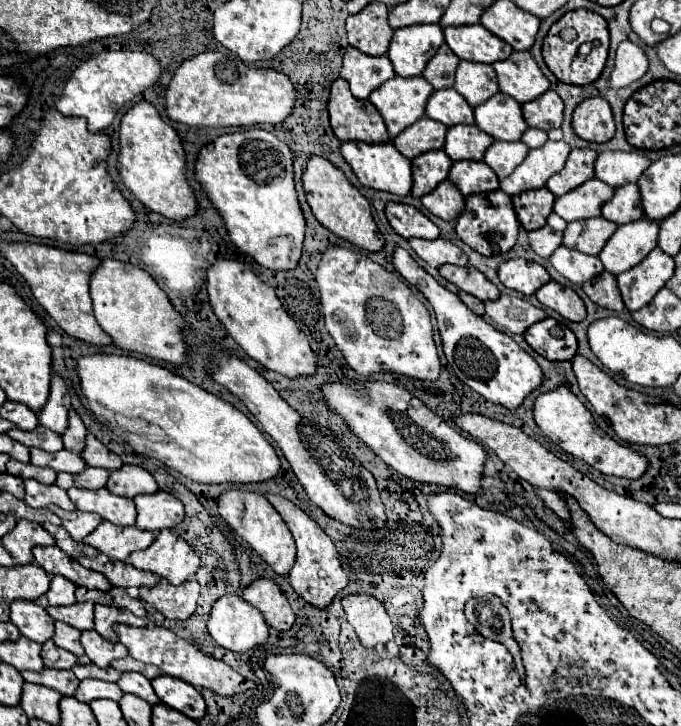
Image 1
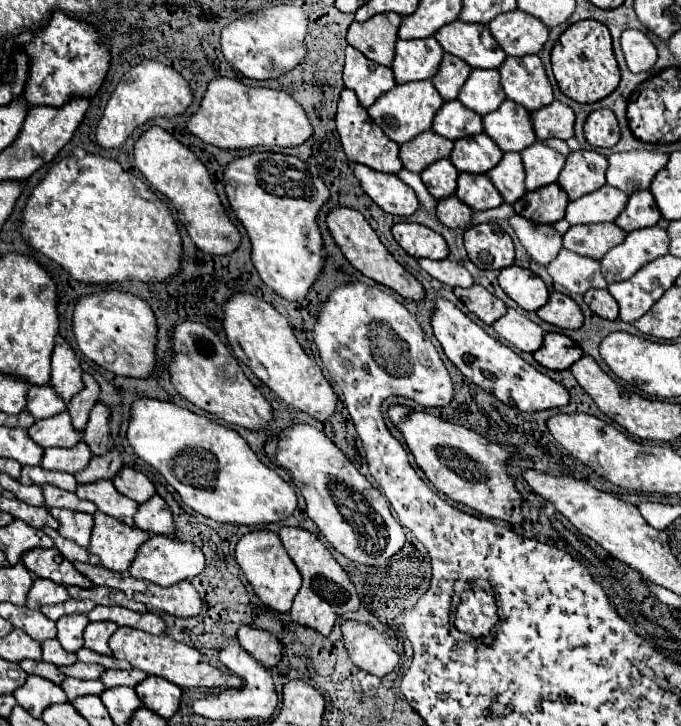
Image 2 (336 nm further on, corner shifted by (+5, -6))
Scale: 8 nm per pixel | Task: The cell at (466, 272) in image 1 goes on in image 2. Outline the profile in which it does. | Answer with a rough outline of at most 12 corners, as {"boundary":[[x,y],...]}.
{"boundary":[[479,284],[453,288],[467,310],[493,324],[507,306]]}

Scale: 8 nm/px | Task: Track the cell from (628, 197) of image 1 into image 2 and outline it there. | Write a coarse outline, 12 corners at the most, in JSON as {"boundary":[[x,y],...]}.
{"boundary":[[651,192],[629,196],[615,220],[625,232],[655,226],[661,214]]}

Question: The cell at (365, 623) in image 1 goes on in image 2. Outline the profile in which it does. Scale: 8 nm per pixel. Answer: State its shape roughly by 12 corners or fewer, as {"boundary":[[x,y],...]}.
{"boundary":[[345,620],[341,630],[351,660],[385,676],[397,652],[373,626]]}

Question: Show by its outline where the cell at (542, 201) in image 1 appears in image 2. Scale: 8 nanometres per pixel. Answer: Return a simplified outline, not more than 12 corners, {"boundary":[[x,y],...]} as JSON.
{"boundary":[[549,184],[525,192],[515,214],[537,224],[555,224],[565,216],[569,198]]}

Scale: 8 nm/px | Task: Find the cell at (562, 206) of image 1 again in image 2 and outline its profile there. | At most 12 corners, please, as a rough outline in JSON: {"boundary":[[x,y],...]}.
{"boundary":[[603,188],[569,202],[569,224],[613,222],[627,194]]}

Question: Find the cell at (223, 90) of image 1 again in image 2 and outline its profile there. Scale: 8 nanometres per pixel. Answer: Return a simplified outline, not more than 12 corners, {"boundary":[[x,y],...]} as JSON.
{"boundary":[[223,76],[187,130],[217,148],[301,146],[287,92]]}

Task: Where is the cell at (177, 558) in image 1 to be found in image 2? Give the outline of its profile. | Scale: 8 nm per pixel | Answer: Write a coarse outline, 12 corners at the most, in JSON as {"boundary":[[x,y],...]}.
{"boundary":[[151,536],[129,568],[133,578],[173,586],[201,574],[203,552]]}

